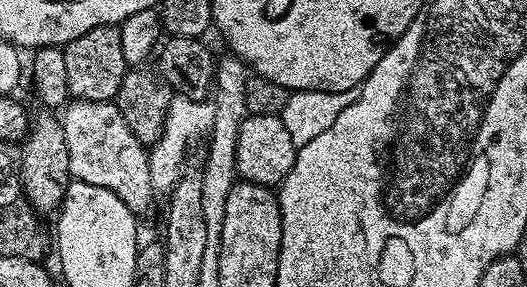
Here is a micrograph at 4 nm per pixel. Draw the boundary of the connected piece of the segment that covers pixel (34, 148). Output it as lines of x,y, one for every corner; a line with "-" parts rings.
41,110
38,116
34,115
21,148
21,191
24,199
41,214
53,214
60,209
71,179
67,162
65,125
58,117
56,120
53,116
56,115
45,110

